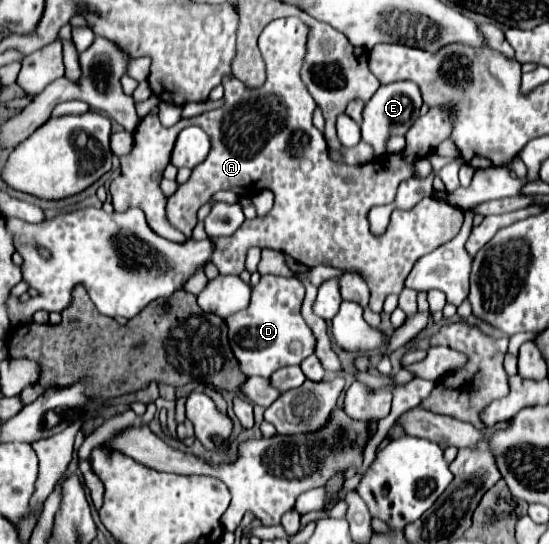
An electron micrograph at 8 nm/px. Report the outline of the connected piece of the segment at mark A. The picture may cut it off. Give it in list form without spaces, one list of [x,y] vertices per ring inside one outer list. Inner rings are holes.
[[[298,17],[272,21],[258,39],[268,73],[262,87],[246,89],[236,79],[226,77],[224,107],[190,119],[180,119],[172,127],[164,127],[157,114],[148,113],[134,131],[132,155],[140,161],[142,151],[154,151],[158,135],[180,133],[188,125],[200,125],[210,135],[212,149],[206,161],[192,171],[190,179],[178,185],[176,193],[168,197],[166,217],[170,225],[191,237],[198,222],[198,209],[210,199],[210,195],[220,189],[230,189],[238,195],[252,195],[256,185],[262,185],[262,189],[270,189],[274,193],[274,209],[264,219],[246,219],[230,237],[212,239],[218,245],[214,253],[214,265],[218,271],[240,275],[250,247],[272,247],[288,253],[294,261],[308,269],[316,265],[330,265],[342,271],[360,273],[370,289],[368,307],[374,313],[382,313],[384,299],[392,293],[402,293],[414,261],[452,241],[460,233],[464,213],[446,201],[424,197],[412,209],[392,211],[390,225],[380,237],[370,233],[366,215],[370,207],[392,203],[396,199],[396,189],[400,181],[412,175],[414,161],[432,153],[444,139],[448,139],[452,125],[446,111],[430,109],[408,129],[406,149],[400,155],[378,157],[362,167],[338,167],[328,157],[324,135],[312,123],[312,115],[318,105],[300,77],[308,31],[310,27]]]

